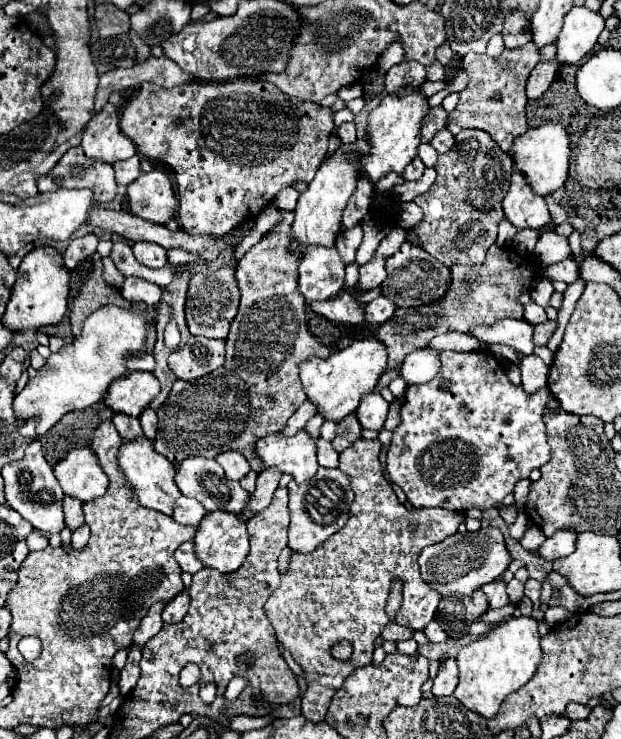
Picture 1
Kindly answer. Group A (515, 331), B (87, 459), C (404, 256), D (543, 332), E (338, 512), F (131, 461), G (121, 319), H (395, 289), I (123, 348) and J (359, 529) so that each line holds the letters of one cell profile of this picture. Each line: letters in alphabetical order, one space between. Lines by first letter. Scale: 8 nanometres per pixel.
A
B
C H
D
E
F
G I
J

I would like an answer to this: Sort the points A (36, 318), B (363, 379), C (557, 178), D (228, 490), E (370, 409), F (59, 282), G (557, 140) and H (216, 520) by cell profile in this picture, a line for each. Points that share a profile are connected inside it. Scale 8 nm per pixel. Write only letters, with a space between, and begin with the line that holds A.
A F
B
C G
D
E
H

